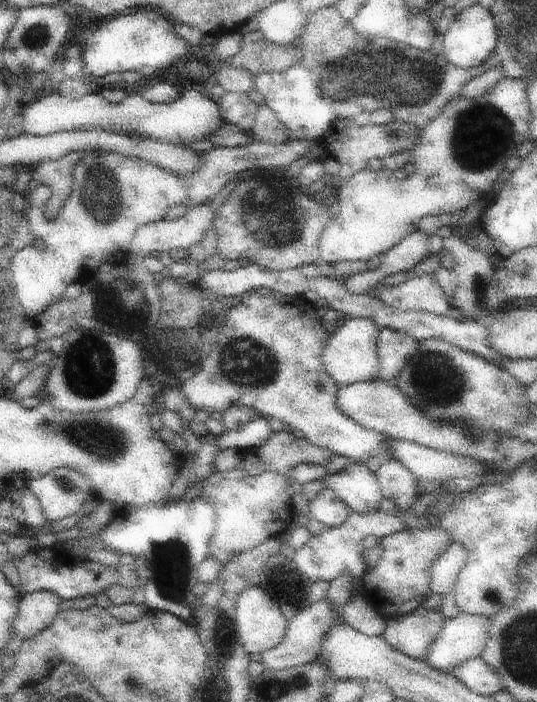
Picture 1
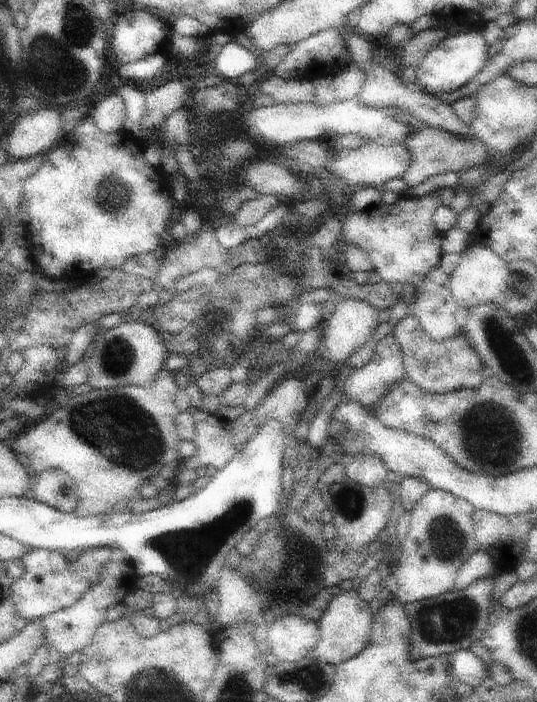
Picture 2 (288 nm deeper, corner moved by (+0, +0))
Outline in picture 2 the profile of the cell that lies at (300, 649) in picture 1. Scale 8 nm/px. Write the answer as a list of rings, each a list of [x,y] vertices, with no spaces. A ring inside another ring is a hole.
[[[347,590],[347,592],[335,594],[327,602],[327,608],[321,614],[321,618],[317,620],[319,642],[313,648],[313,656],[331,666],[337,666],[337,664],[357,656],[363,650],[363,646],[367,646],[367,642],[369,642],[371,626],[373,626],[373,614],[369,610],[369,604],[365,604],[357,596],[357,590]]]

